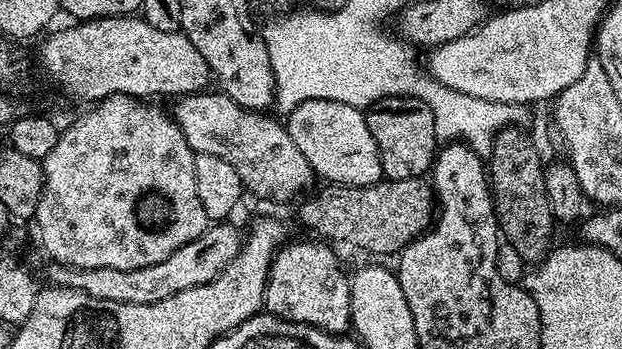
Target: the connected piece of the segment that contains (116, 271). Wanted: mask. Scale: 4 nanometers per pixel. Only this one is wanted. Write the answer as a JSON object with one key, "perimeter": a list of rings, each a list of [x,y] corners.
{"perimeter":[[[227,220],[208,225],[206,232],[197,240],[177,248],[173,256],[161,260],[157,264],[149,264],[145,268],[122,270],[121,268],[85,268],[76,270],[74,266],[52,265],[50,281],[57,286],[68,286],[74,290],[85,292],[89,296],[97,296],[99,300],[117,300],[131,304],[153,304],[181,292],[185,288],[200,286],[212,282],[220,272],[235,258],[241,245],[241,230]]]}

